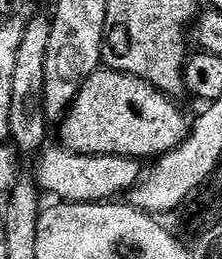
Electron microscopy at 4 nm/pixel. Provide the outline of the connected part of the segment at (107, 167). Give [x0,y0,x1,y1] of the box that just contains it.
[33,146,140,204]

